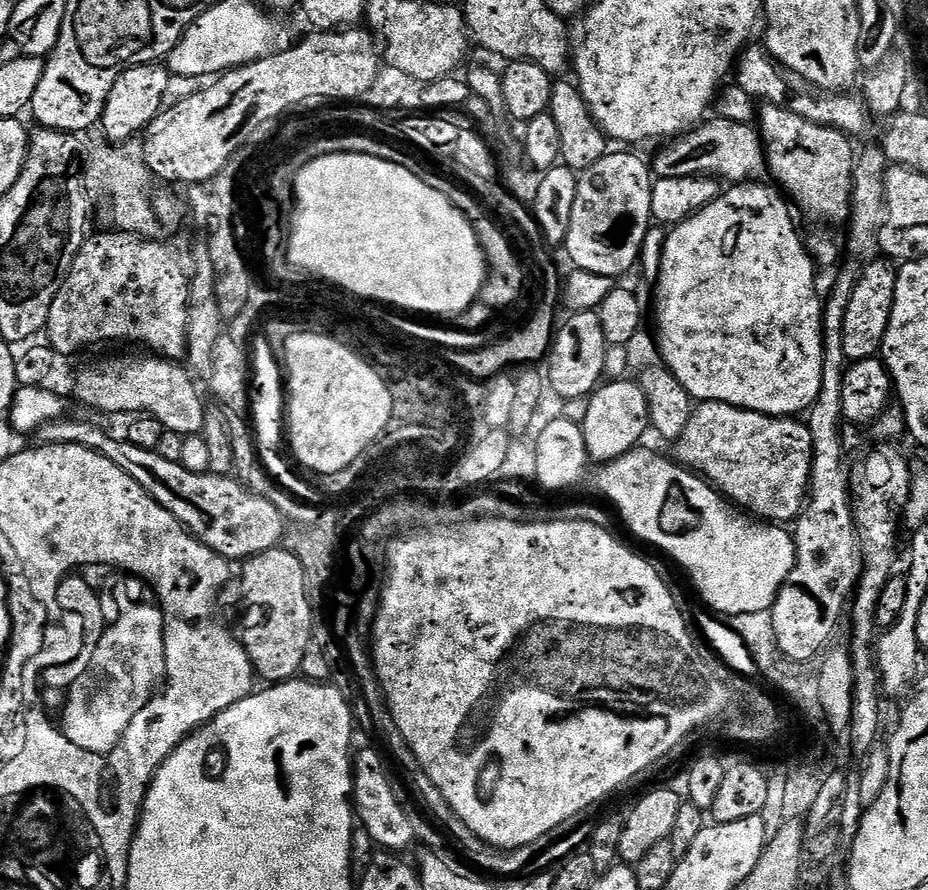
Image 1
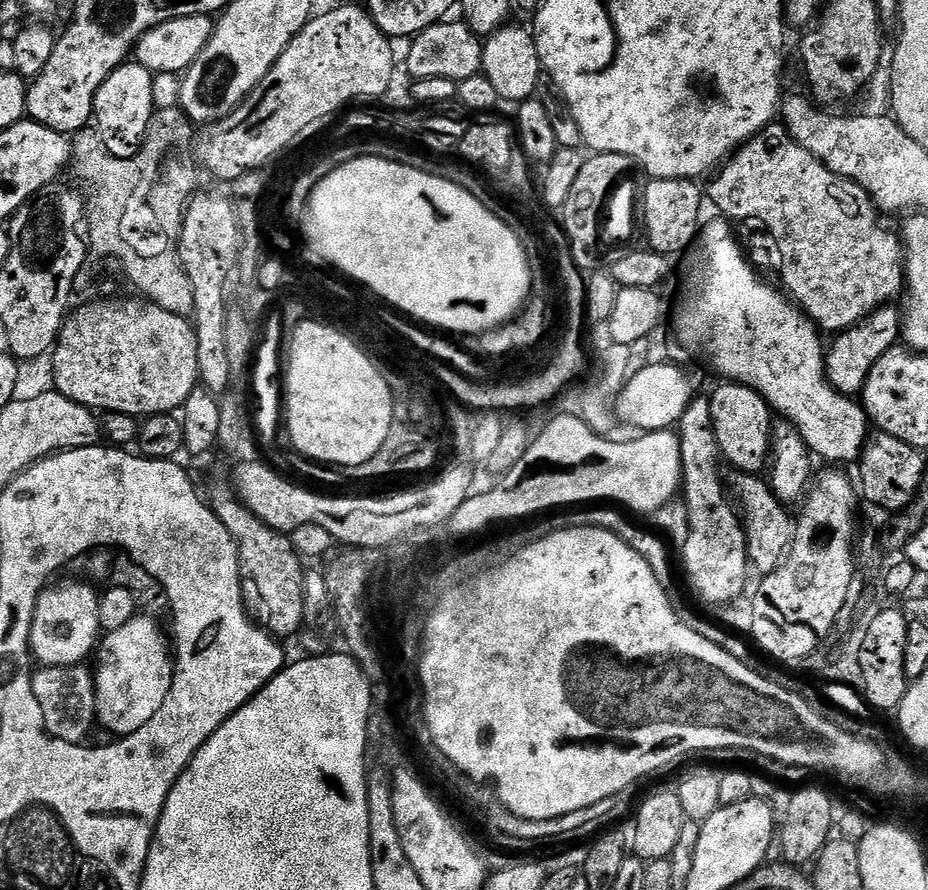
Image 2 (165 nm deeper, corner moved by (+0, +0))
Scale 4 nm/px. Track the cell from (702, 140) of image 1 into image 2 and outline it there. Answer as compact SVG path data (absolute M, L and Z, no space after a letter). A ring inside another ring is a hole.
M773 122L769 124L760 135L744 143L727 163L711 177L711 180L712 185L707 185L706 194L712 197L714 203L718 205L722 217L732 222L737 222L736 220L757 220L758 223L765 224L768 227L769 234L756 234L751 238L750 246L748 245L749 259L752 261L753 267L764 272L770 270L778 274L781 280L779 280L779 283L782 285L783 291L795 303L799 304L800 309L809 316L821 333L828 334L828 332L832 332L831 334L839 334L844 332L848 328L853 328L859 320L865 320L876 309L891 305L896 302L892 300L898 299L899 296L901 299L902 293L906 288L906 253L902 247L901 237L897 233L895 236L894 233L887 232L880 225L879 218L881 219L881 217L878 215L878 209L867 190L846 177L840 177L838 174L832 173L818 157L810 154L809 150L803 149L791 137L783 123Z

